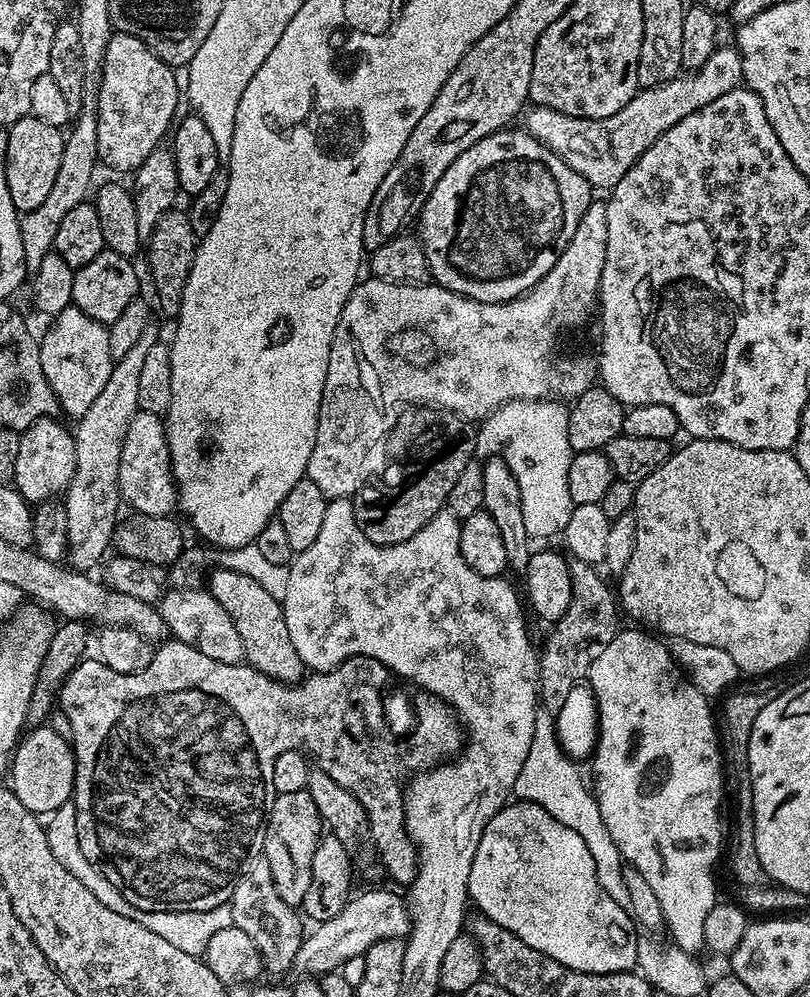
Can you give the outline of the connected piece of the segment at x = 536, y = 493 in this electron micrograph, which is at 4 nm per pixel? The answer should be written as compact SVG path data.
M545 398L543 400L511 400L509 404L504 404L498 410L494 410L488 416L485 416L482 423L479 425L480 433L475 433L474 439L476 442L477 449L483 450L484 447L488 447L487 450L489 453L492 454L499 454L504 457L505 462L510 466L510 470L514 470L514 478L518 478L518 490L522 490L522 519L526 521L526 534L530 537L533 541L539 542L539 540L544 540L547 536L556 536L559 537L561 533L563 533L564 527L566 526L566 522L570 522L570 514L572 513L572 509L574 507L572 503L572 499L570 498L570 482L568 479L570 478L570 462L572 461L572 457L574 455L572 451L572 447L570 446L570 438L568 437L568 408L565 405L560 405L559 402L561 401L556 398Z

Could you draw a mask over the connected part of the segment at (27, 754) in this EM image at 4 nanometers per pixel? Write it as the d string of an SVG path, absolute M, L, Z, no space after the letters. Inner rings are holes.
M33 727L32 733L28 737L25 735L22 743L15 749L10 763L12 791L27 810L37 814L51 814L69 803L73 799L76 783L76 757L72 755L72 745L48 727Z

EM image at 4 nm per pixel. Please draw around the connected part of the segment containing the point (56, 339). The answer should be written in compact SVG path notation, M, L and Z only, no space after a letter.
M70 306L59 312L51 321L48 333L39 337L40 357L42 358L42 374L46 374L46 382L54 390L60 402L61 411L71 418L78 418L90 410L90 405L102 394L106 381L110 379L114 357L110 350L108 328L94 322L82 310Z

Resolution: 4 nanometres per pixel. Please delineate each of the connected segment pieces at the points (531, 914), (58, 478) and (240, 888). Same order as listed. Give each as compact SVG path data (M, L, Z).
M525 800L509 802L490 818L480 835L478 850L474 850L474 862L470 862L468 895L471 903L480 907L479 915L489 916L498 926L522 938L526 946L534 946L534 950L575 972L614 974L631 972L637 967L637 929L628 909L618 906L602 890L594 870L594 857L581 836L570 830L570 826L562 826L558 818L546 814L542 806Z
M43 416L38 418L25 432L19 433L21 446L18 451L18 462L14 467L14 487L25 500L35 502L35 500L48 500L51 496L59 497L67 492L68 483L74 478L76 473L76 437L64 424L55 416Z
M263 854L246 862L244 873L234 886L230 907L233 925L245 932L250 937L250 942L254 942L263 971L272 976L280 976L283 972L291 973L294 954L298 954L302 939L302 916L297 909L282 902L282 894L278 894L274 887L274 876L270 874L270 862L266 862Z

